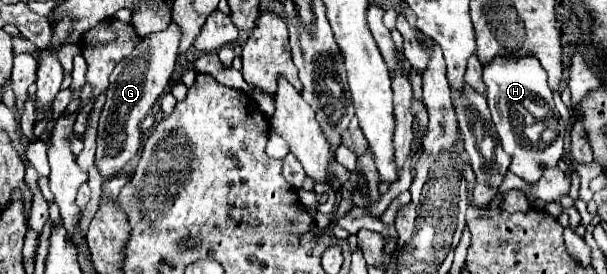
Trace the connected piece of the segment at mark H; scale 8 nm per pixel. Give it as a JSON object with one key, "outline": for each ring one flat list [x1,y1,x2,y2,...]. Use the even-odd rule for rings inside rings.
{"outline":[[498,57,484,67,482,77,500,145,512,157,510,171,532,185,542,177,546,167,556,167,562,157,562,135,540,135,546,129,560,131,560,115,556,113,546,73,536,57]]}

